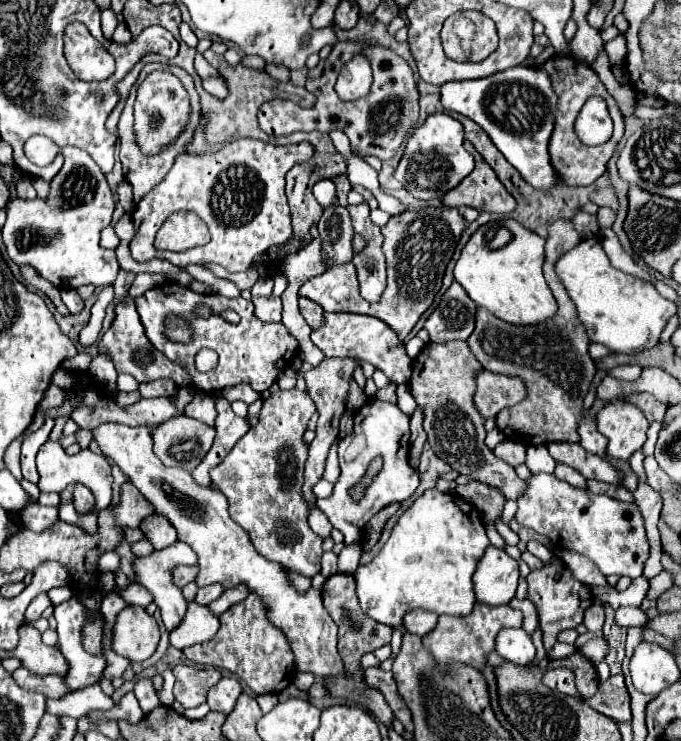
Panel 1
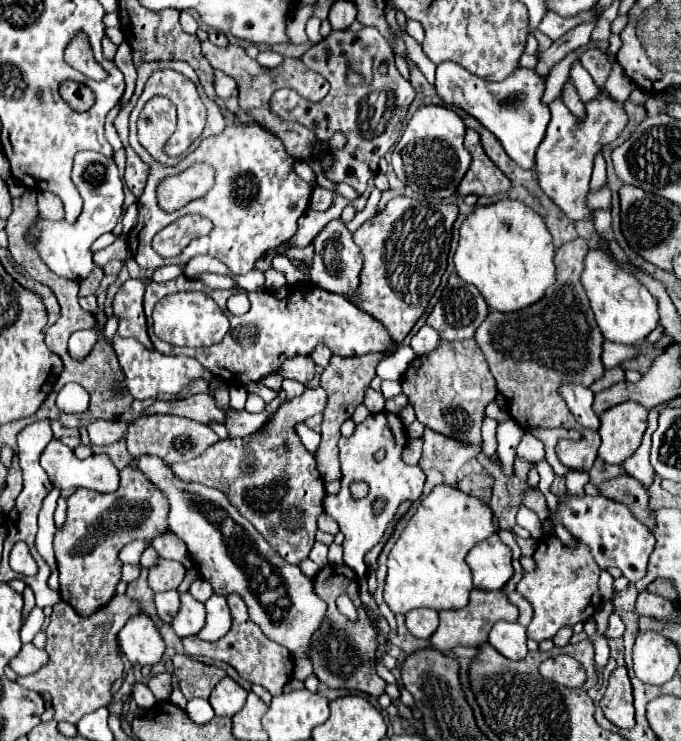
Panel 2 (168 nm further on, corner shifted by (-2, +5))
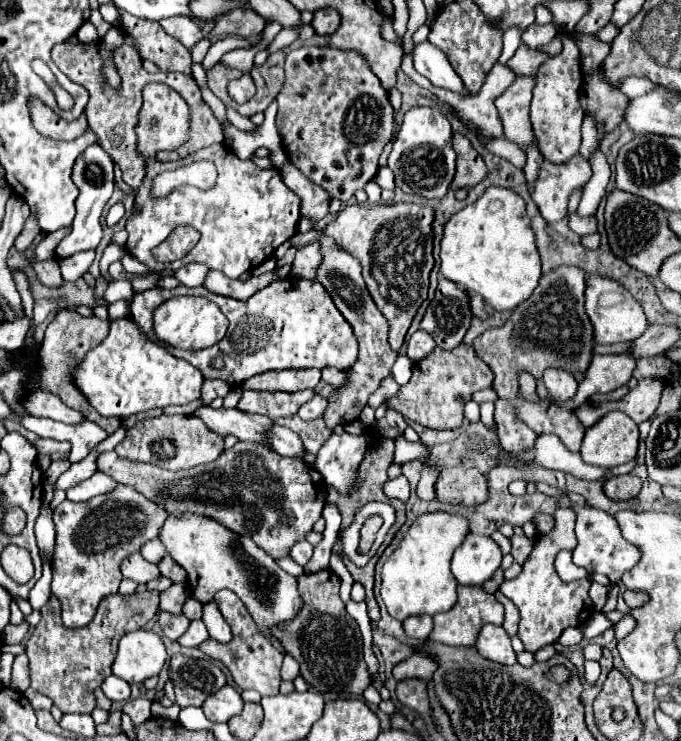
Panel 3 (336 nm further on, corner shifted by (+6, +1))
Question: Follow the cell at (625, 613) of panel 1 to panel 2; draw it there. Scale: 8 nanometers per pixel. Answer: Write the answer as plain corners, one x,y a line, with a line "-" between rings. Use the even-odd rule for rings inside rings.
613,614
613,616
609,618
609,626
607,626
607,630
605,630
603,636
605,636
605,638
621,638
623,632
625,632
623,620
621,620
617,614

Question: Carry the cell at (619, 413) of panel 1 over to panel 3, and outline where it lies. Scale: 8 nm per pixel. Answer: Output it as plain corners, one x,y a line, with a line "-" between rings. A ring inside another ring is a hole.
609,412
593,424
583,438
581,458
585,464
613,468
635,458
639,430
625,412

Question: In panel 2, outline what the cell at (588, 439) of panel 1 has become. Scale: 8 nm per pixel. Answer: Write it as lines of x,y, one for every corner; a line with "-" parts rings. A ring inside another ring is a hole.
563,384
559,386
561,398
567,402
567,408
573,412
575,420
583,424
585,428
597,430
599,418
595,416
591,404
593,404
593,392
587,386
581,384

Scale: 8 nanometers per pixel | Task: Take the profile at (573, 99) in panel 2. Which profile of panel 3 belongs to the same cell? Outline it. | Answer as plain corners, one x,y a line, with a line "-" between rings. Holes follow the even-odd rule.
563,38
563,52
547,60
537,70
537,86
531,100
533,132
539,138
541,154
551,162
559,164
579,152
581,120
583,120
583,108
579,104
581,84
583,84
583,78
581,78
579,50
571,38

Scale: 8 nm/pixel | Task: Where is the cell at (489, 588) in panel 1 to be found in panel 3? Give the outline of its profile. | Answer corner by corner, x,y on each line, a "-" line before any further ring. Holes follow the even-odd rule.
469,534
455,550
451,572
463,586
483,586
501,564
501,550
489,536

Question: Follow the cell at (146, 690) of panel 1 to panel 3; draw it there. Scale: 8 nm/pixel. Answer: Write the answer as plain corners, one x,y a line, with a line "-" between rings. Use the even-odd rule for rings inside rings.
109,676
109,678
103,682
101,688
103,688
105,696
111,698
113,702
129,700
129,696
131,696
131,686
129,686
125,680
117,678
117,676

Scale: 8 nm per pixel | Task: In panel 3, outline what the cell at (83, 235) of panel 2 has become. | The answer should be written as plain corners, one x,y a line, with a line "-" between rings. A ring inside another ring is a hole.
89,146
77,160
73,166
73,182
79,188
79,198
77,198
77,214
71,226
71,232
59,242
59,246
55,248
55,256
59,260
71,258
73,254
87,250
87,248
97,248
97,244
101,242
103,236
103,228
101,228
101,214
105,204
109,202
111,194
113,194
113,162
109,158
109,154
99,146

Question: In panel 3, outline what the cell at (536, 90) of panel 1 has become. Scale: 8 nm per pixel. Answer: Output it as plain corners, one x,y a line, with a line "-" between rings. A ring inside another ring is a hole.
421,42
419,46
415,46
413,52
415,52
415,56
413,56
415,70
421,76
425,76
433,86
457,92
461,96
471,96
471,92
467,90
467,86
457,76
451,62
447,60
447,56
439,48
435,48
433,44

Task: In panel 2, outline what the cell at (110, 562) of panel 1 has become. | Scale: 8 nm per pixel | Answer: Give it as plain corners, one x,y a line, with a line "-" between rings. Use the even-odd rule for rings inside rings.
135,540
135,542
131,542
129,546
123,546
119,558
121,558
121,562
137,564
139,558
141,558
141,554
143,554
143,550
149,548
149,546
151,546
151,542
147,542
147,540

